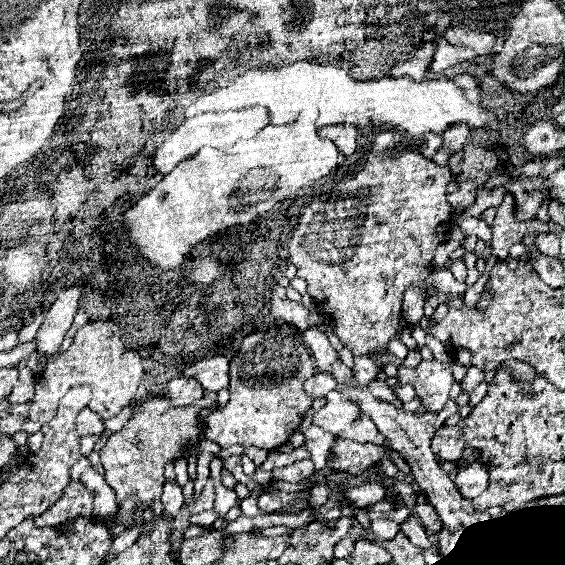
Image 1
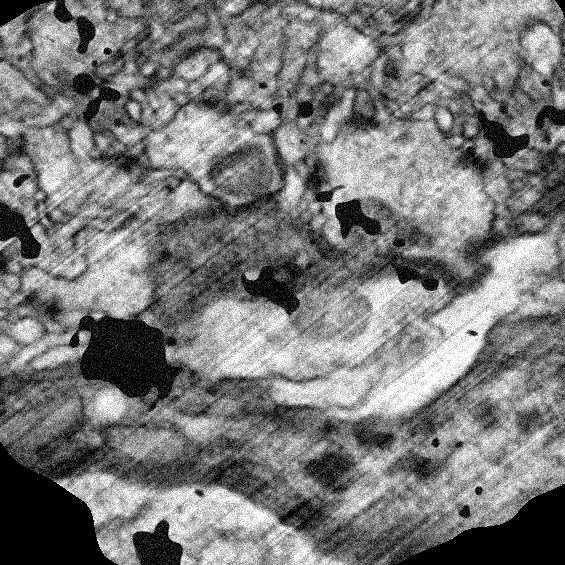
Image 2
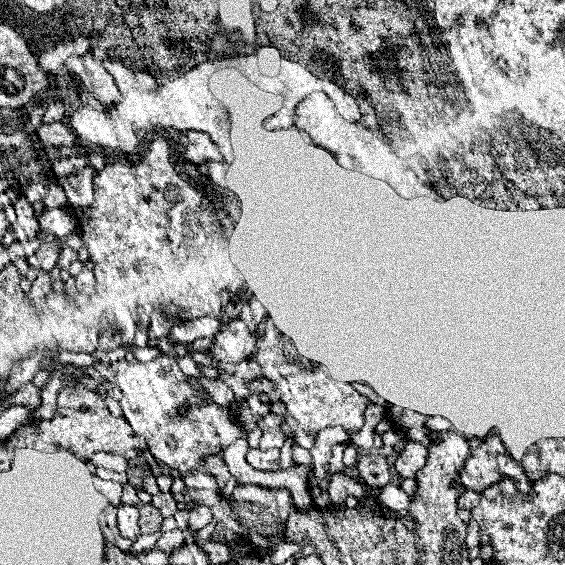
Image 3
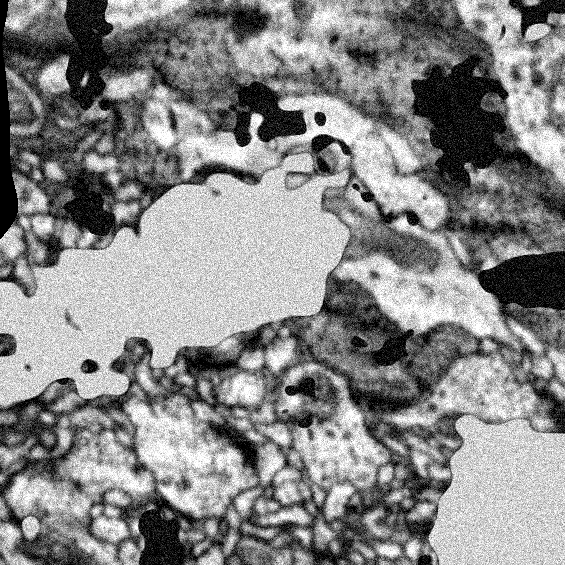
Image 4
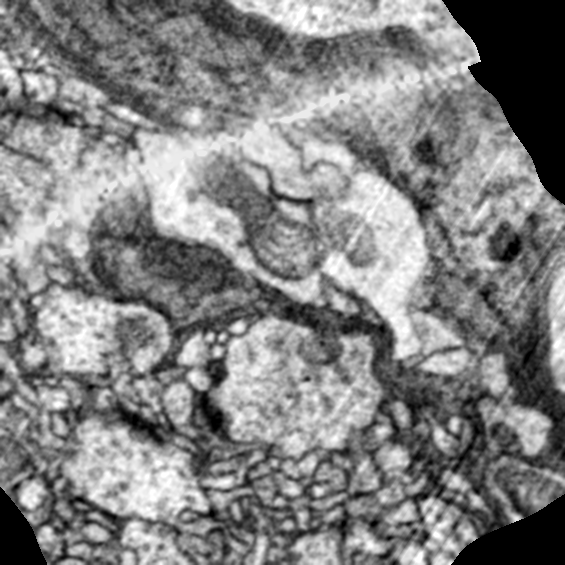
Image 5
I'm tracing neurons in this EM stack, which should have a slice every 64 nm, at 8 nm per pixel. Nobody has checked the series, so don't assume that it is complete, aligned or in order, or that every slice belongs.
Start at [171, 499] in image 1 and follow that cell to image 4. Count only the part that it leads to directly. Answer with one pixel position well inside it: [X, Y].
[422, 511]

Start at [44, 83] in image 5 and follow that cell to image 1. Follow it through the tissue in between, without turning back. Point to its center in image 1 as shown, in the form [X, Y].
[1, 382]

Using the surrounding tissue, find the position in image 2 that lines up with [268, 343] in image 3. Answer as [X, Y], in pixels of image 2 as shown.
[266, 156]

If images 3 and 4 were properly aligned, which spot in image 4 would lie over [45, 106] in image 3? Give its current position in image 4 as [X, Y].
[98, 133]

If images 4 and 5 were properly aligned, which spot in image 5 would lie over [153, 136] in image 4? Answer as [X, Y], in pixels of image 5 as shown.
[443, 375]

